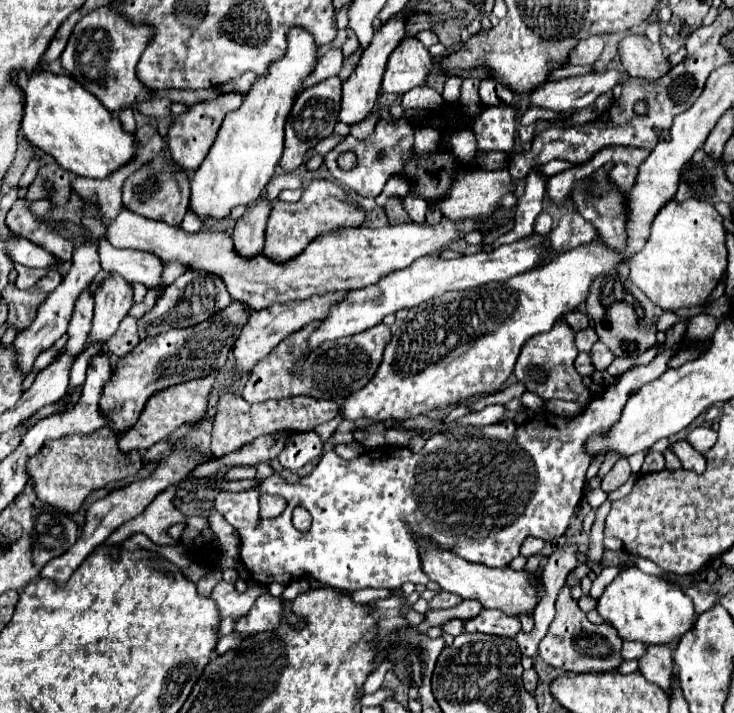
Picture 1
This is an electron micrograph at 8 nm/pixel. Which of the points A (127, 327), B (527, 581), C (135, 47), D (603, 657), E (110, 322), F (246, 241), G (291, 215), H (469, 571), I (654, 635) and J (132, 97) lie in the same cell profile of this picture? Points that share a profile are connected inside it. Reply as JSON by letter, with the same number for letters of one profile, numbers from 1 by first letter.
{"A":1,"B":2,"C":3,"D":4,"E":5,"F":6,"G":7,"H":2,"I":8,"J":3}

